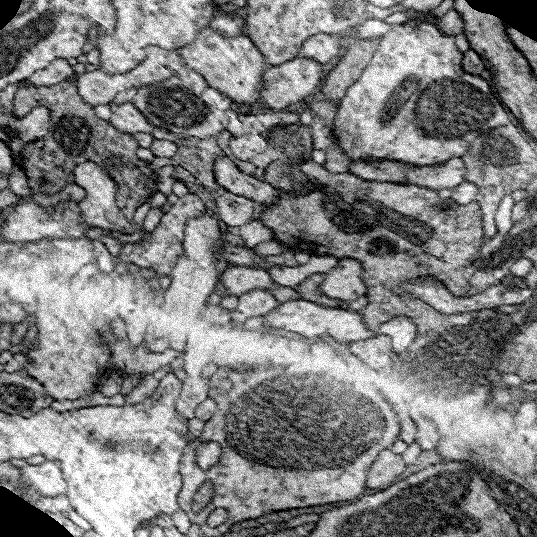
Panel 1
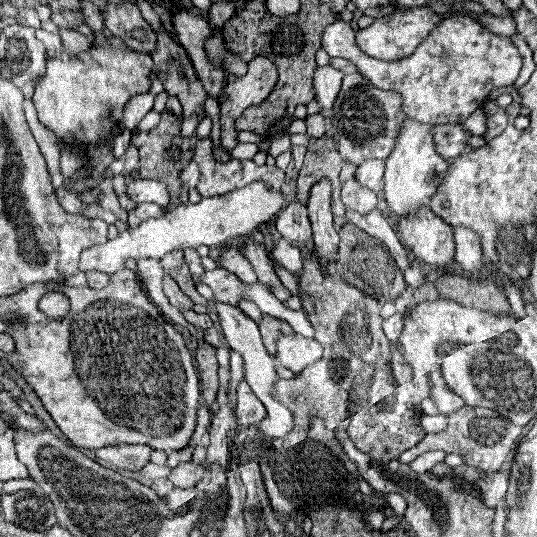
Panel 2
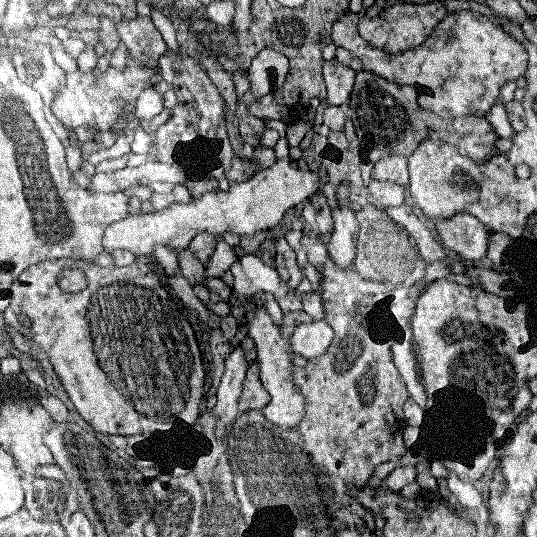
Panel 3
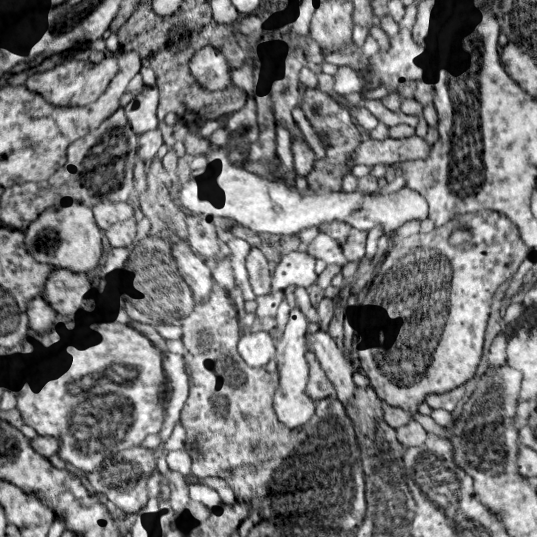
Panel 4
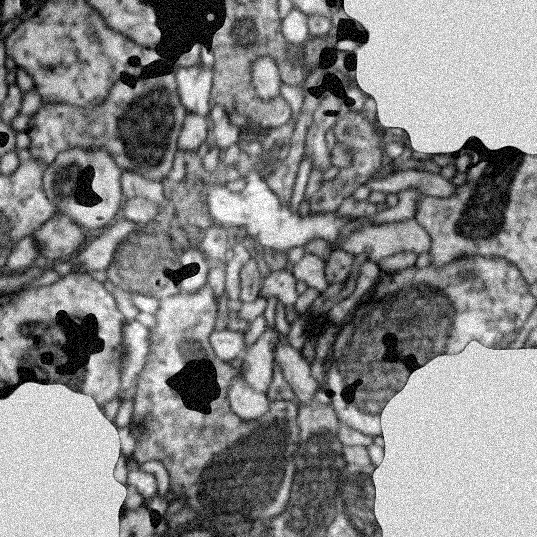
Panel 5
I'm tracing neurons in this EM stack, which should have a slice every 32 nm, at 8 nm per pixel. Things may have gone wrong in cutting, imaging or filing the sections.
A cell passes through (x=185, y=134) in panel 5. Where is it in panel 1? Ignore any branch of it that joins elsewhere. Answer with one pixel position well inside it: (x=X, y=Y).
(x=167, y=148)

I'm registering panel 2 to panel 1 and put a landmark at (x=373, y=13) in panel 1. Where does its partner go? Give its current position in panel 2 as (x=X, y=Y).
(x=522, y=285)

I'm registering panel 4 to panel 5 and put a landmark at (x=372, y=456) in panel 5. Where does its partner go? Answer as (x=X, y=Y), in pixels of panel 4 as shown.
(x=427, y=429)

